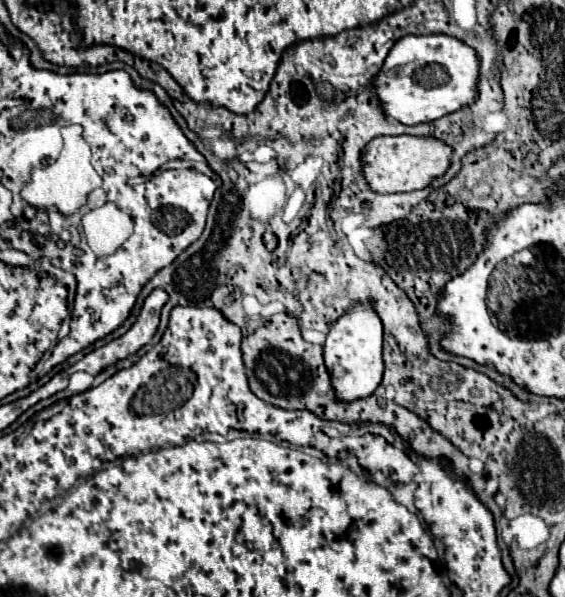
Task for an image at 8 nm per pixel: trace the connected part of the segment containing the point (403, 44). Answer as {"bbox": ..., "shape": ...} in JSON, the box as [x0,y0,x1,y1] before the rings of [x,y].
{"bbox":[371,35,477,125],"shape":[[[407,35],[393,45],[371,85],[387,117],[403,125],[417,125],[473,103],[477,99],[477,75],[477,53],[459,39],[449,35]]]}

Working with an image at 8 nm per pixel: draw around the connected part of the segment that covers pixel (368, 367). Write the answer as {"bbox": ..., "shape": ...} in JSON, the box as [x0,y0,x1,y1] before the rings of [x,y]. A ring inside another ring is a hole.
{"bbox":[325,303,383,403],"shape":[[[359,303],[345,313],[329,331],[325,341],[325,365],[331,375],[335,397],[343,403],[367,399],[375,393],[383,379],[383,325],[369,303]]]}

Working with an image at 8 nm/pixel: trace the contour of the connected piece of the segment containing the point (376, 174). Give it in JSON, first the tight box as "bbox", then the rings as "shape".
{"bbox":[361,137,451,193],"shape":[[[375,137],[361,151],[363,177],[371,191],[375,193],[401,193],[423,189],[431,183],[431,179],[443,175],[449,167],[451,147],[433,137]]]}

